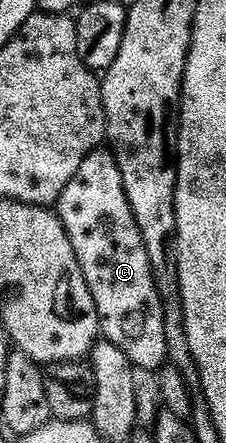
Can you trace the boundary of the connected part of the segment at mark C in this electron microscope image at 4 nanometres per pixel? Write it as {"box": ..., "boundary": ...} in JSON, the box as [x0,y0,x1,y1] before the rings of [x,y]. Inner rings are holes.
{"box":[56,151,167,373],"boundary":[[[113,151],[93,152],[82,163],[80,170],[68,182],[64,194],[58,199],[56,215],[72,242],[72,250],[80,262],[80,270],[92,290],[100,321],[100,332],[109,343],[120,346],[133,362],[135,369],[157,373],[167,363],[164,338],[164,310],[156,282],[152,274],[152,262],[148,262],[148,250],[144,250],[144,238],[140,238],[140,226],[132,214],[128,194],[124,194],[124,178],[120,178],[120,166]]]}

